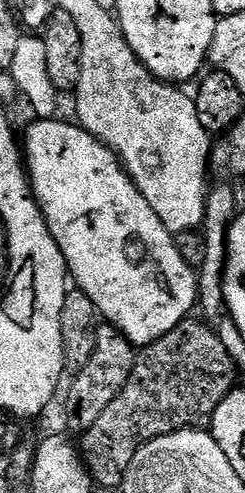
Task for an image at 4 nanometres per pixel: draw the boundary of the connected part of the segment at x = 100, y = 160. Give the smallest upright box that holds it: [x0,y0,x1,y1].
[25,117,197,349]

